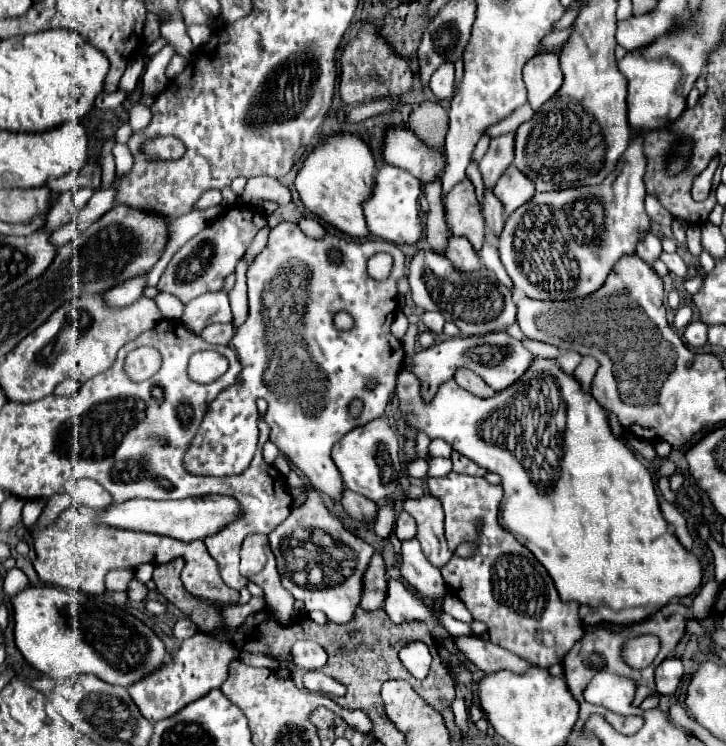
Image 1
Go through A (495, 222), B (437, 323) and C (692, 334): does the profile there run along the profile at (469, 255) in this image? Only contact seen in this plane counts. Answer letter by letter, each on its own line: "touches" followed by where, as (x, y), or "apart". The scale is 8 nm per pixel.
A: apart
B: apart
C: apart

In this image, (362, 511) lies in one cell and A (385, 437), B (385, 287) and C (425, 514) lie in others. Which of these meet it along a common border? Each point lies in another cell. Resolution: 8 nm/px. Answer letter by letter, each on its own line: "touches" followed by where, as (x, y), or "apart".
A: touches (360, 493)
B: touches (341, 494)
C: apart

